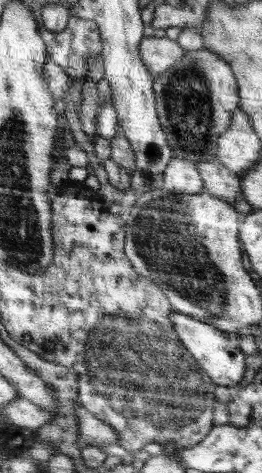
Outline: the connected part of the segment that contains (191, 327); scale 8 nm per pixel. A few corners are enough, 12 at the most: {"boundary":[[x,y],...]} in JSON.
{"boundary":[[172,312],[182,343],[216,385],[243,380],[246,354],[218,327]]}

